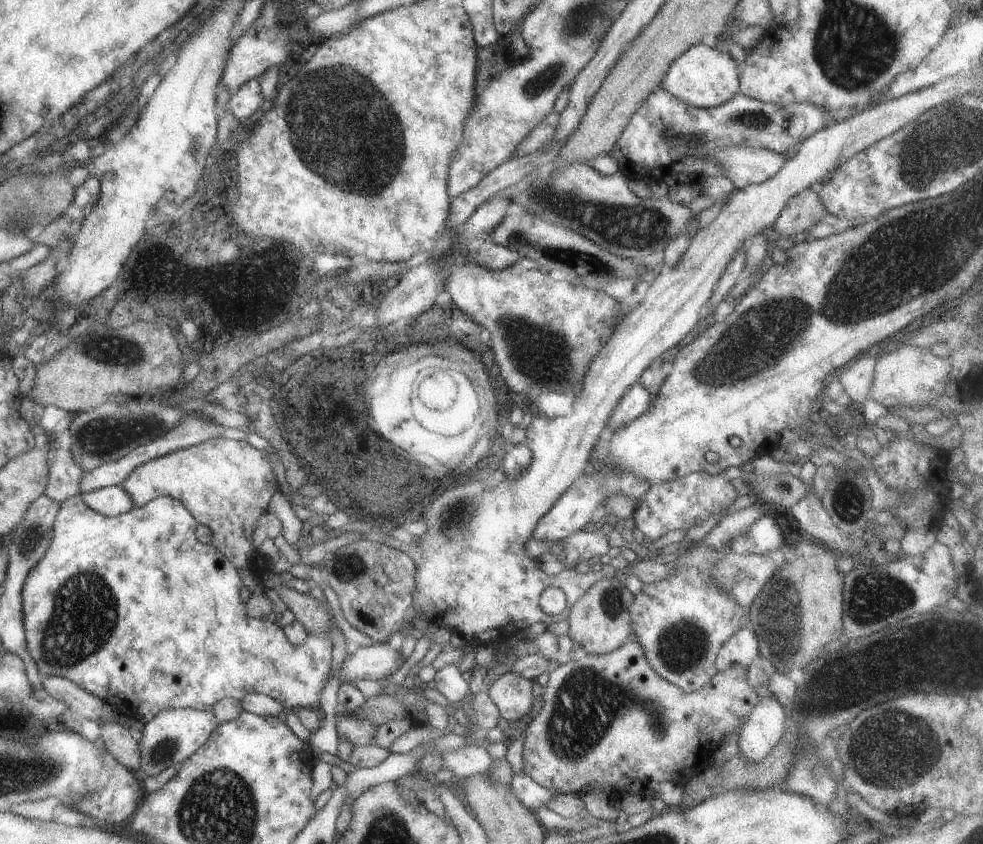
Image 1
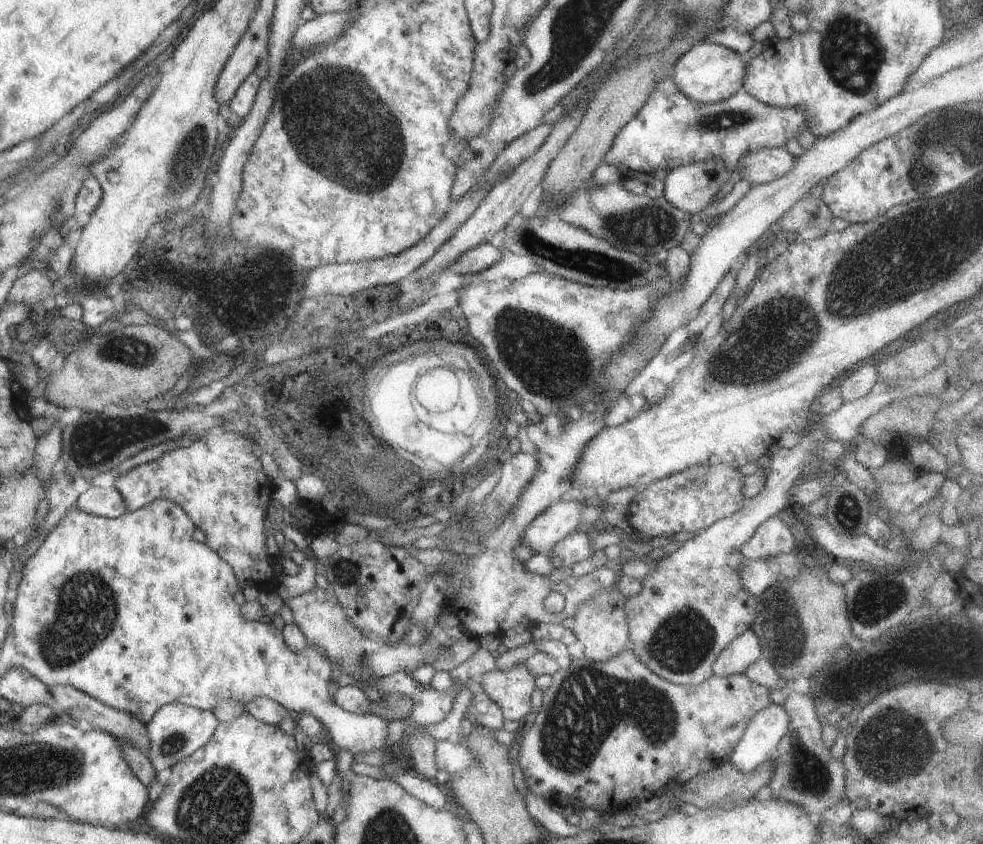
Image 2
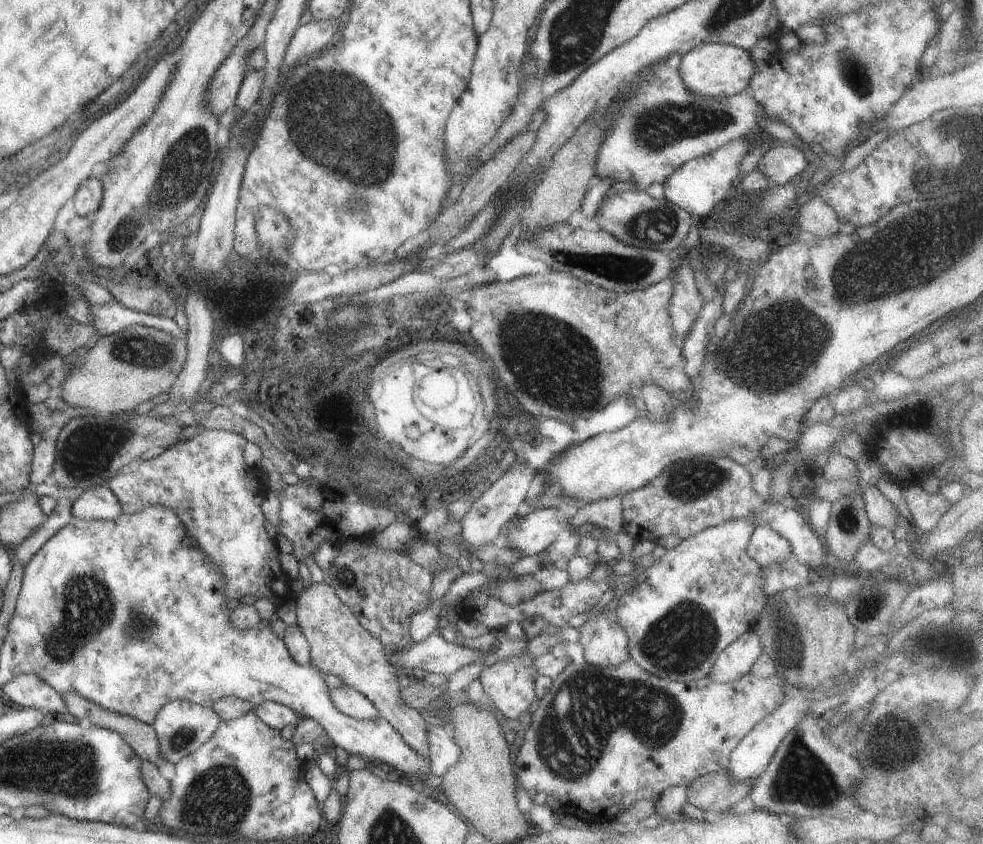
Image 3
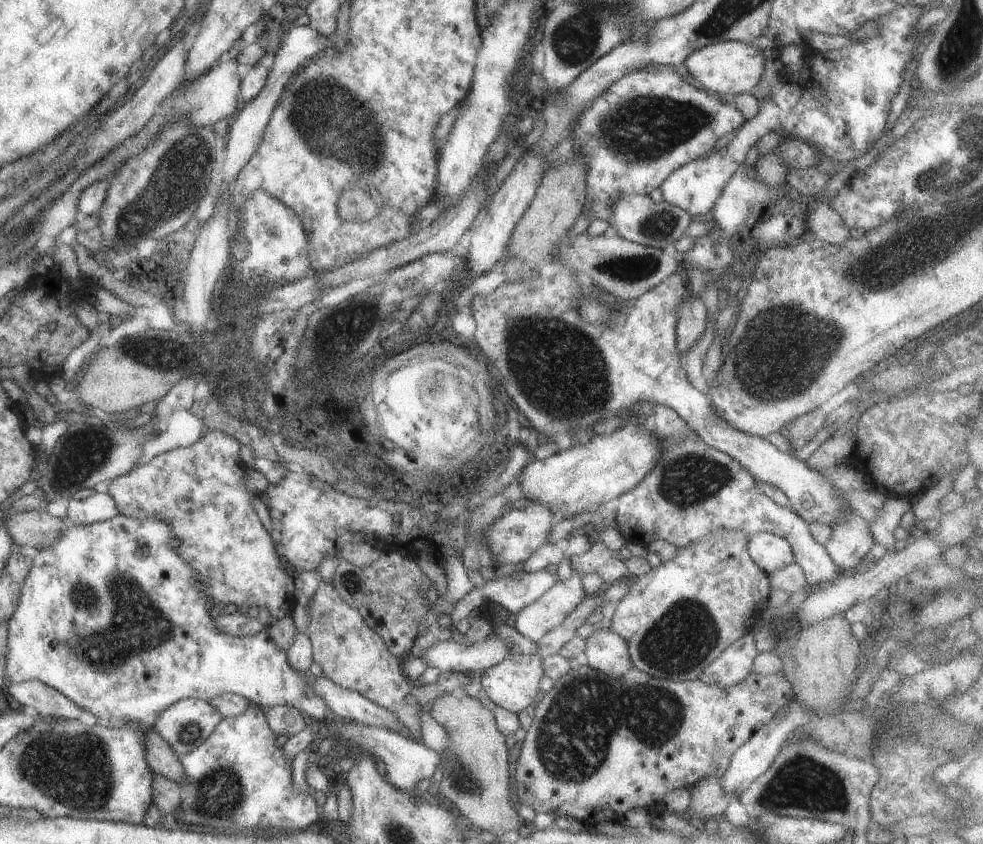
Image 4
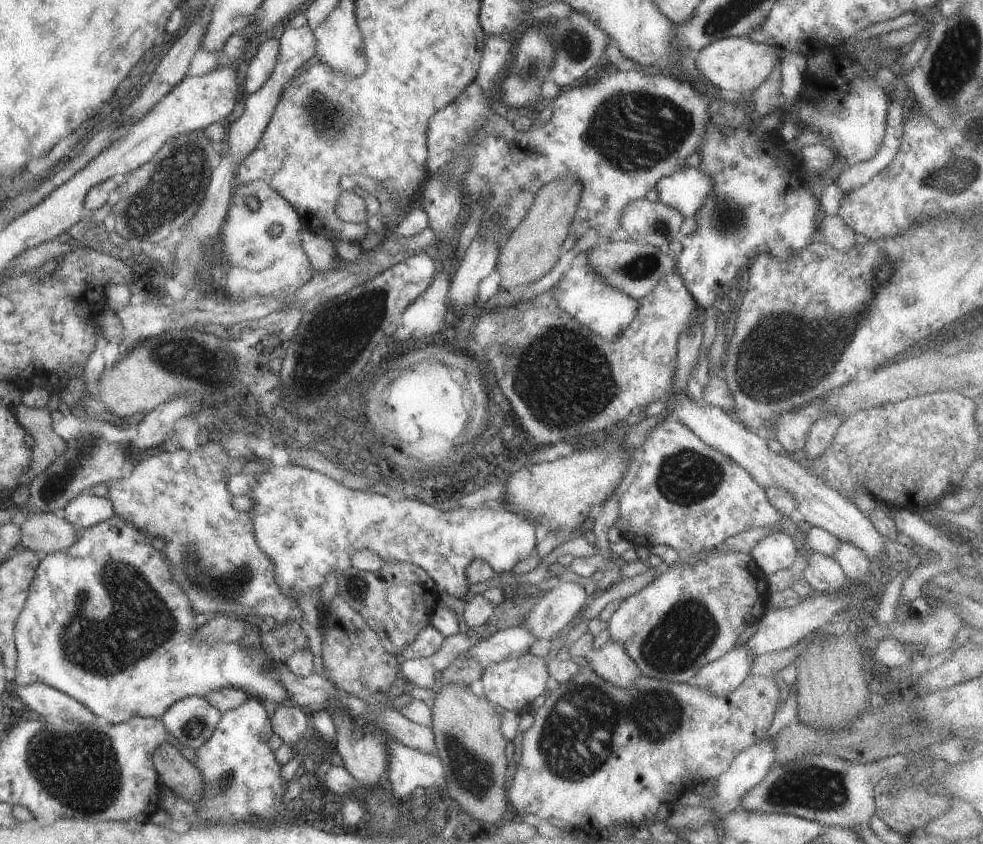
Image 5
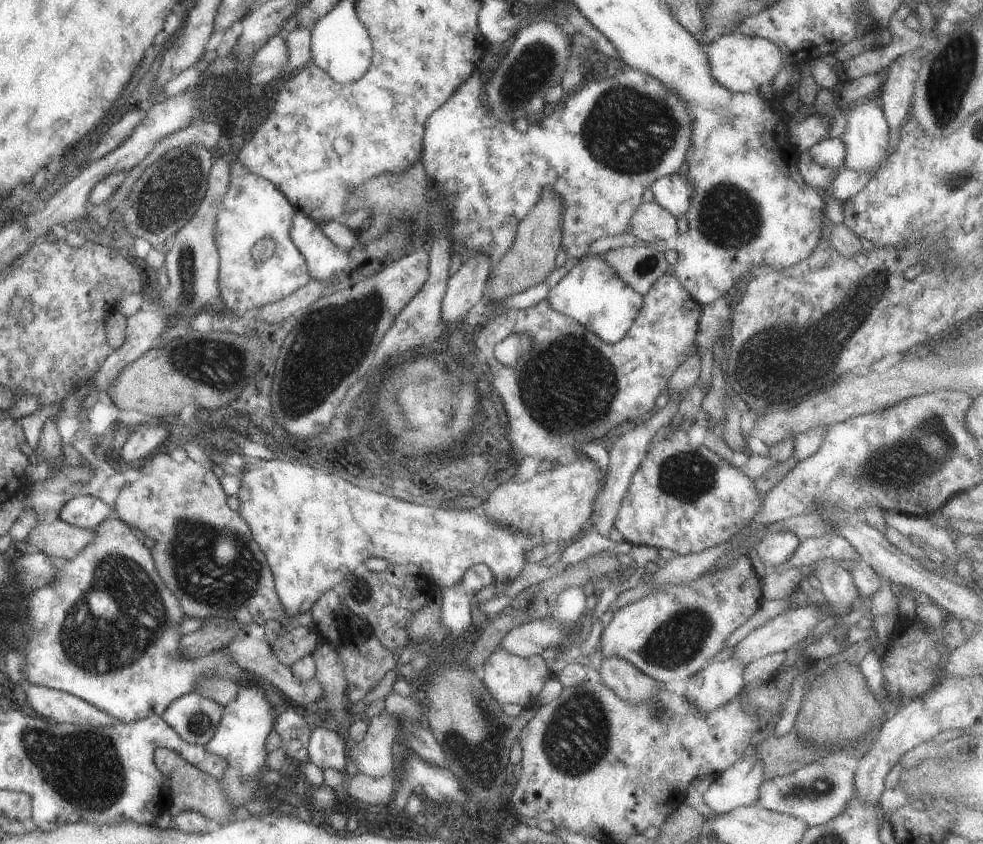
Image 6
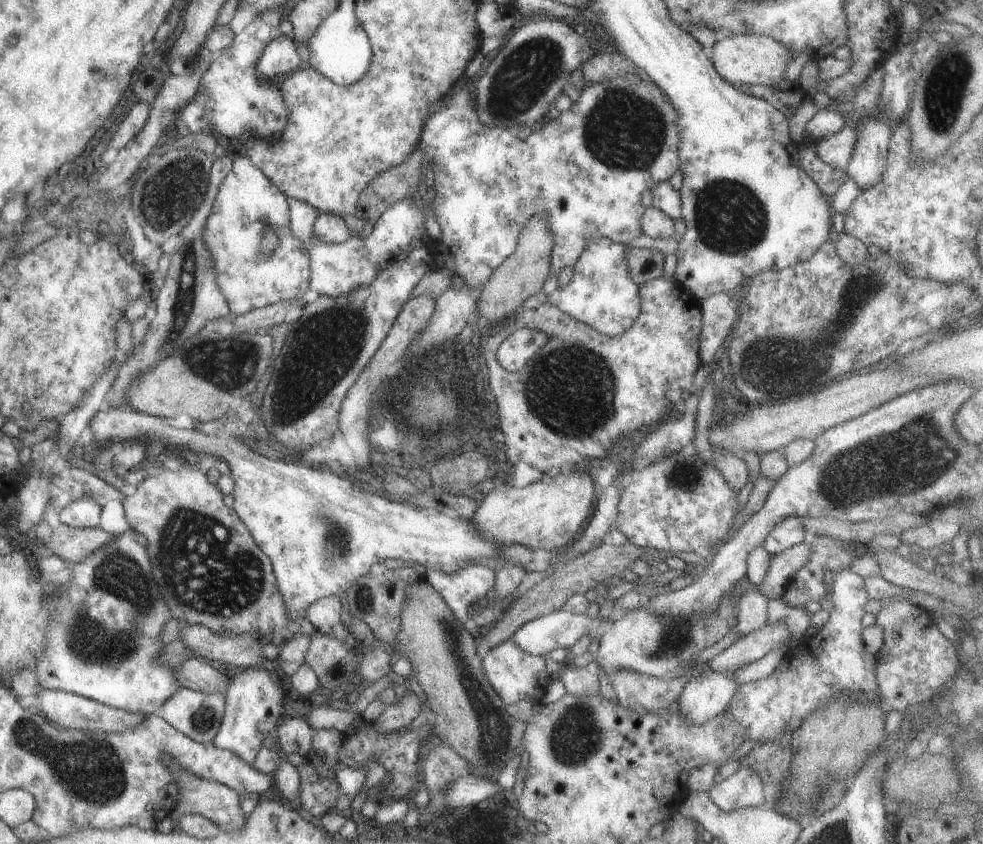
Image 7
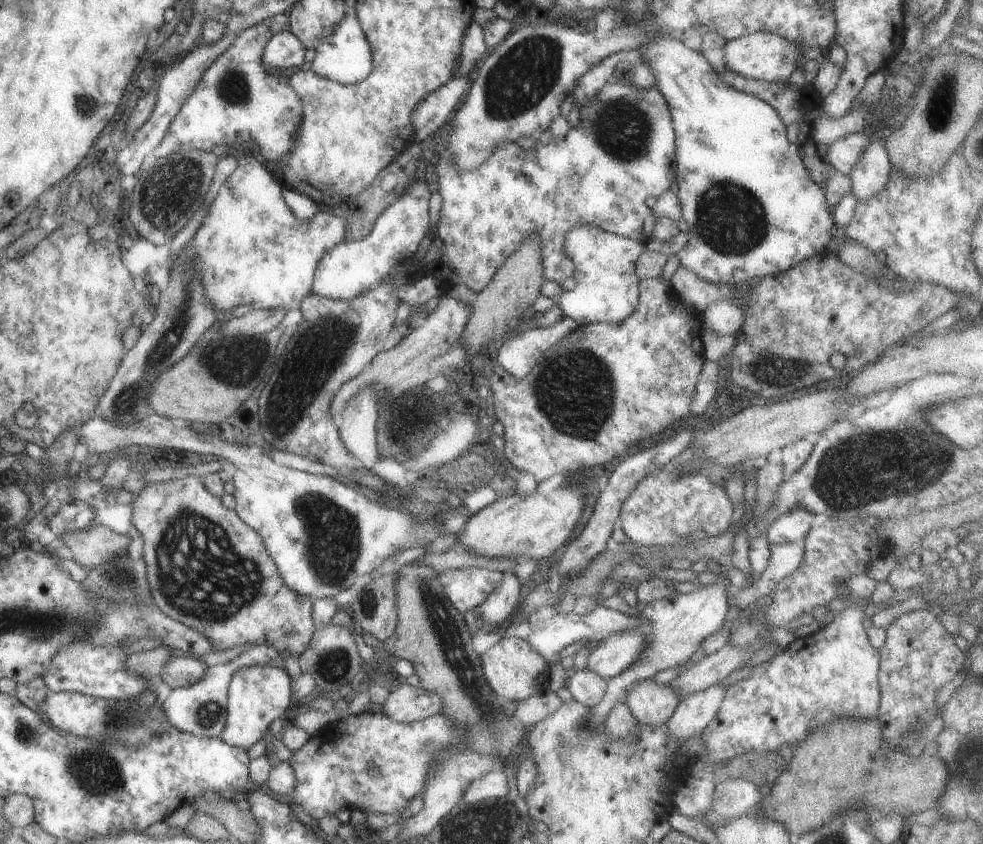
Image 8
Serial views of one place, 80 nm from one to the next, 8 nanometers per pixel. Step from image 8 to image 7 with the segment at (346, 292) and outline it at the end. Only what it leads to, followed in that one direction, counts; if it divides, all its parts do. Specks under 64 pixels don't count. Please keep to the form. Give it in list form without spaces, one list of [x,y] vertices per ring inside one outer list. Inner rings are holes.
[[[417,196],[405,197],[389,205],[375,221],[371,232],[362,239],[355,234],[342,243],[325,243],[312,236],[313,218],[318,210],[305,201],[288,198],[288,221],[290,235],[297,239],[309,255],[310,277],[308,288],[318,295],[338,297],[349,294],[360,286],[367,286],[373,279],[393,262],[405,260],[407,255],[422,244],[427,244],[423,223],[423,209],[417,205]]]

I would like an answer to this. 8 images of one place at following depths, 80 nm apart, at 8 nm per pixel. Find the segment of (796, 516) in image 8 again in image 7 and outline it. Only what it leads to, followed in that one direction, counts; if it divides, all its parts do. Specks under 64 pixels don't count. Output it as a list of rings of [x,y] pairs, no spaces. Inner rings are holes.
[[[791,517],[773,526],[760,546],[766,554],[773,556],[777,552],[800,544],[804,539],[808,539],[808,536],[805,534],[801,517]]]

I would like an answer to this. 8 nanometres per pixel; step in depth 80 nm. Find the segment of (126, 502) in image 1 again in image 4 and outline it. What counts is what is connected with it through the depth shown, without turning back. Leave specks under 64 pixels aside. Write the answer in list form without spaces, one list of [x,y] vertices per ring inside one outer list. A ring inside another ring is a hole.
[[[95,492],[81,499],[69,498],[64,518],[69,524],[90,525],[117,514],[113,500],[103,492]]]

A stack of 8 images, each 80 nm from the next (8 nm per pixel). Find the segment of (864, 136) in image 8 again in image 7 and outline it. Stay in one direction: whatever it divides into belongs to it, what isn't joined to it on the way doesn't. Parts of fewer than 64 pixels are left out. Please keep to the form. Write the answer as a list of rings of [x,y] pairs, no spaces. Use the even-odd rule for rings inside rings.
[[[844,125],[837,133],[822,138],[813,146],[815,156],[823,164],[833,169],[845,170],[855,146],[855,131]]]

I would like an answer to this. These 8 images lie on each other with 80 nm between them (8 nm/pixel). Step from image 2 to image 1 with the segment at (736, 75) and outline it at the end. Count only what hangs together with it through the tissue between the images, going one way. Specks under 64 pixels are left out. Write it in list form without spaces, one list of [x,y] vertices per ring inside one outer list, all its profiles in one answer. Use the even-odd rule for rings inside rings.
[[[701,42],[682,52],[668,67],[659,87],[671,97],[695,108],[714,107],[738,92],[738,64],[725,51]]]

